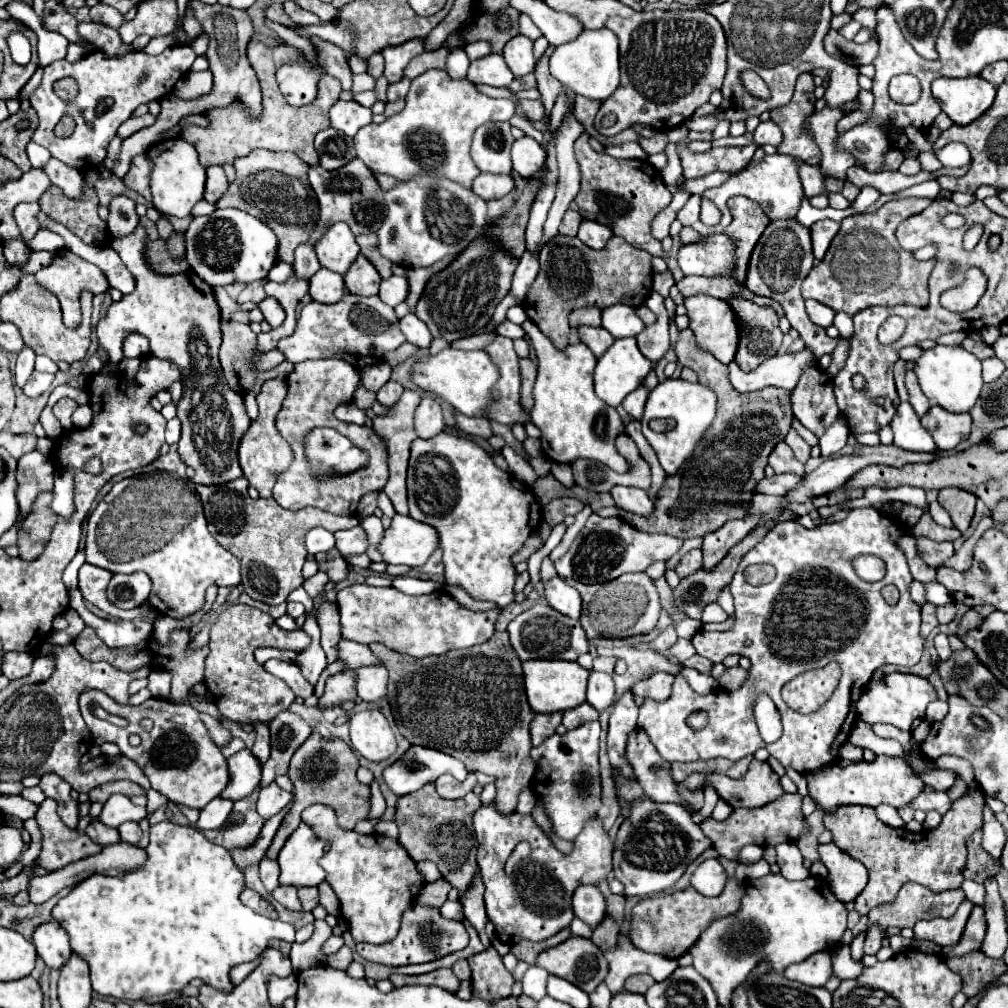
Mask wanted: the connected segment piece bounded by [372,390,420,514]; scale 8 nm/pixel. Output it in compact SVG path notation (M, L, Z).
M404 390L404 394L398 398L398 402L388 408L388 414L374 416L372 418L372 428L388 444L390 478L388 478L388 484L384 486L384 492L392 500L394 510L398 514L408 514L408 502L406 502L406 468L408 468L408 458L410 458L410 446L416 440L416 432L414 432L414 410L416 410L418 404L420 404L420 392L416 392L416 390Z

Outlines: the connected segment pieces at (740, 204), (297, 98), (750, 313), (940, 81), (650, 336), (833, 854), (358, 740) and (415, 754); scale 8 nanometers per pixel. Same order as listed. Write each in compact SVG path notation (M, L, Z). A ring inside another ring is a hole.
M735 196L728 200L734 222L724 230L734 244L736 256L736 280L740 286L746 286L746 272L748 272L748 258L762 236L764 228L768 226L770 218L762 212L759 204L744 196Z
M302 54L302 58L294 58L282 64L276 70L276 80L280 92L284 94L290 106L304 106L314 102L322 74L324 68L320 66L318 54L314 58Z
M730 298L728 304L738 314L742 330L734 360L742 370L750 372L778 352L784 334L778 328L778 316L772 308L760 308L742 298Z
M980 76L936 78L932 82L932 96L954 124L966 126L992 106L996 88Z
M652 292L652 294L648 296L646 306L656 314L656 322L654 322L652 326L646 326L646 328L636 336L636 340L638 340L640 352L642 352L648 360L656 362L656 360L660 360L660 358L666 354L666 350L670 348L670 334L668 334L668 322L670 322L670 318L668 318L668 312L666 312L666 308L664 308L664 298L662 298L658 292Z
M834 842L818 846L820 860L828 868L828 884L840 902L854 902L868 884L868 870L856 858L844 854Z
M380 710L356 712L350 718L350 740L366 760L386 760L396 750L394 732Z
M410 746L400 760L396 760L394 764L390 764L390 766L384 768L384 772L382 772L384 782L388 784L388 788L390 788L396 796L412 794L412 792L420 790L424 784L434 782L434 780L436 780L438 776L442 776L442 774L452 774L454 778L462 780L462 778L468 776L468 770L466 770L466 766L464 766L460 760L456 760L456 758L452 758L452 756L448 756L448 754L440 752L440 750L426 748L426 746Z

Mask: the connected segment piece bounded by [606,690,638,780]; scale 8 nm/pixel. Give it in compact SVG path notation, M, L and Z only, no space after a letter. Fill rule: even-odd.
M628 690L616 700L616 704L612 708L606 742L608 742L610 764L614 768L618 768L624 778L630 778L630 780L634 780L634 774L626 762L624 752L626 752L626 738L636 728L636 720L638 720L638 706L634 702L632 690Z

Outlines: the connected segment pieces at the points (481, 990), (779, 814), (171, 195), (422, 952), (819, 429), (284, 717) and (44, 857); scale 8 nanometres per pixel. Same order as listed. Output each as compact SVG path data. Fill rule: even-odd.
M490 946L482 954L474 954L468 958L470 970L472 970L472 996L486 1000L486 1002L498 1002L510 996L514 978L506 970L502 956Z
M782 794L780 798L776 798L774 802L762 806L762 808L754 808L754 810L738 808L724 822L708 818L700 826L702 826L704 836L710 838L712 848L720 856L730 858L730 860L738 860L738 852L746 844L776 846L776 844L782 844L782 842L794 842L794 840L798 840L808 830L800 806L802 806L802 796L800 794Z
M168 138L152 144L152 148L148 150L148 158L152 160L150 192L154 208L166 216L190 216L192 206L204 196L206 184L206 168L198 162L198 152L182 138Z
M414 902L412 906L408 906L408 910L404 910L404 922L400 926L398 936L392 942L386 942L386 944L356 944L356 952L368 962L376 962L376 964L396 968L396 966L406 966L406 964L432 962L432 960L438 960L446 954L462 950L466 946L468 946L468 932L466 932L462 922L444 918L440 914L440 908L420 906L418 902Z
M818 366L804 370L790 394L790 402L794 416L816 436L822 436L840 414L832 392L832 380L818 370Z
M280 712L270 722L272 734L272 754L268 762L262 766L262 782L260 786L268 786L274 776L288 772L288 762L298 746L312 734L312 728L294 712Z
M46 798L38 806L36 822L42 834L42 850L36 858L36 864L50 872L102 850L86 834L64 826L64 822L56 814L56 802L52 802L50 798Z

